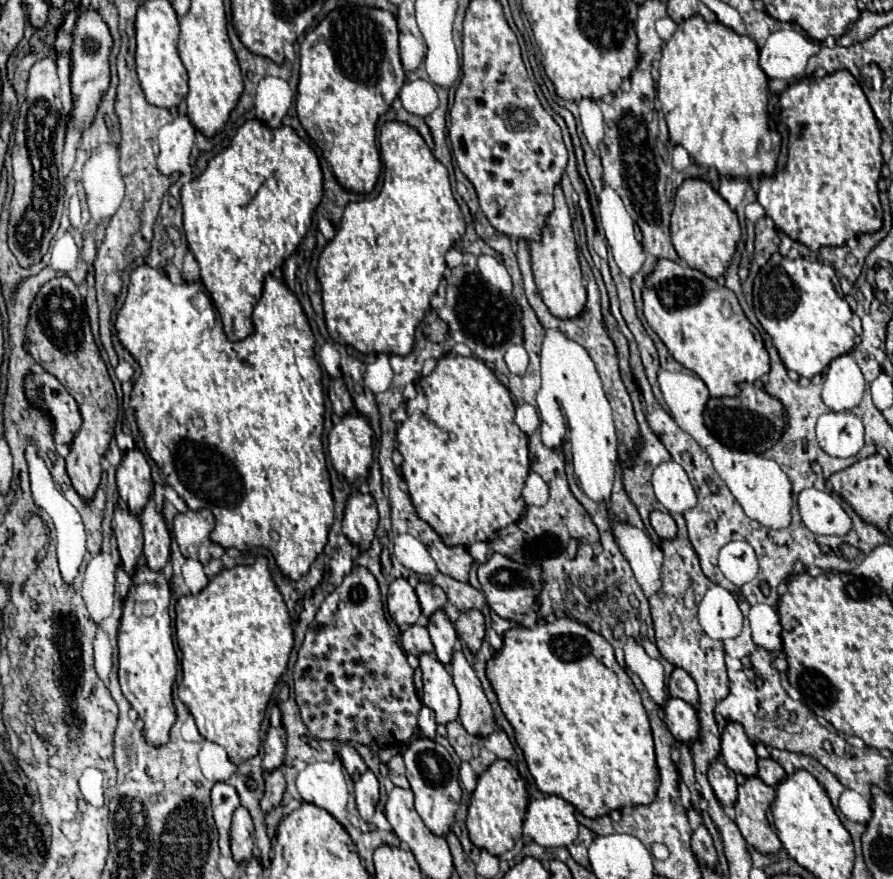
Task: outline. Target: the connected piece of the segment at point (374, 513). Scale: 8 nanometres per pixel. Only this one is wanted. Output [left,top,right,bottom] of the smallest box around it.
[342,492,378,552]

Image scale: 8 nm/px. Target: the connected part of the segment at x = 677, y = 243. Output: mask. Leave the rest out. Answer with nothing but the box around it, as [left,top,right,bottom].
[670,180,740,280]

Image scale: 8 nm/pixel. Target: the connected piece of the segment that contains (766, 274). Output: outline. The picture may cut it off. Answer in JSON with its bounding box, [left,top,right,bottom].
[754,254,856,380]

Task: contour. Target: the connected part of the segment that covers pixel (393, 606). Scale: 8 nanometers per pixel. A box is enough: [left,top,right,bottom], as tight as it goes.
[386,578,422,626]

